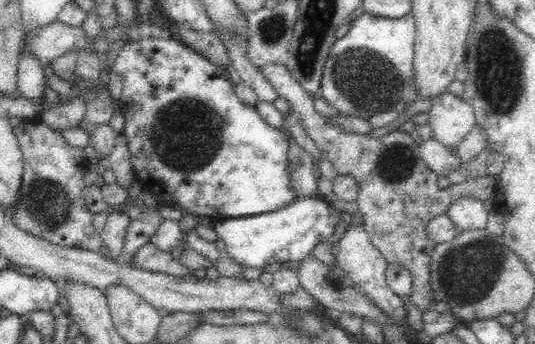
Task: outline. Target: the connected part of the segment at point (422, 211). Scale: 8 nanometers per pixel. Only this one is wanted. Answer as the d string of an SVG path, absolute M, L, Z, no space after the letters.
M283 60L272 62L262 69L262 74L266 77L277 91L277 97L283 97L291 107L291 111L300 114L300 119L304 125L305 133L310 136L318 149L325 151L327 159L332 163L334 171L338 174L352 176L357 183L357 204L362 213L364 228L370 241L379 249L387 262L394 262L410 271L412 276L412 293L409 300L414 307L421 312L434 309L434 295L430 286L430 261L435 250L435 244L427 235L427 223L440 214L446 214L448 207L458 201L460 197L473 197L480 201L490 199L496 193L497 179L495 176L486 174L484 177L468 177L459 184L450 184L447 188L440 189L437 184L438 175L430 170L422 160L419 144L414 138L408 136L398 129L380 137L372 137L370 134L359 134L356 132L346 132L337 121L328 119L316 110L314 106L313 94L309 94L299 81L289 73Z

